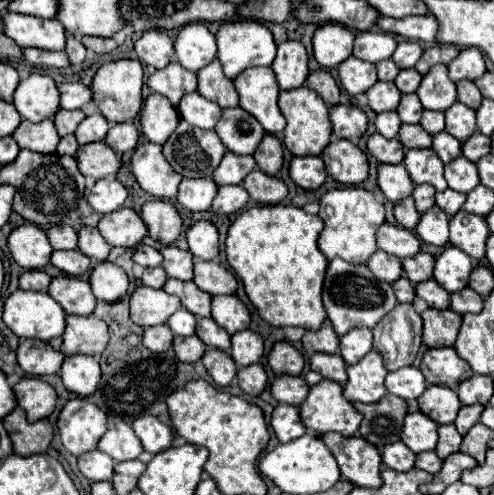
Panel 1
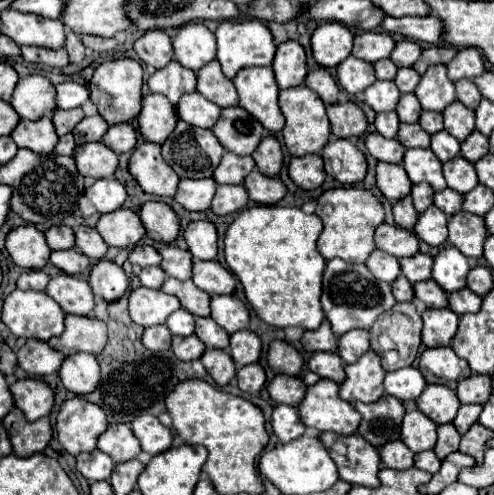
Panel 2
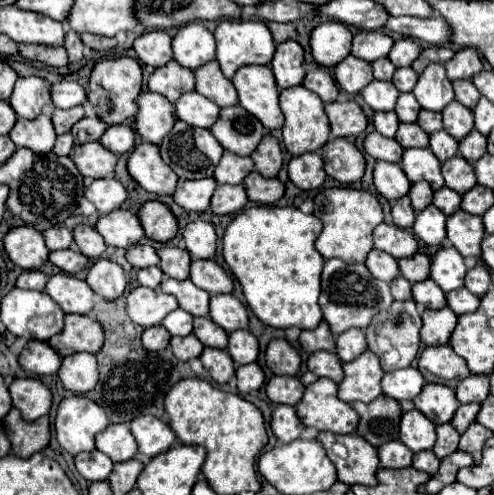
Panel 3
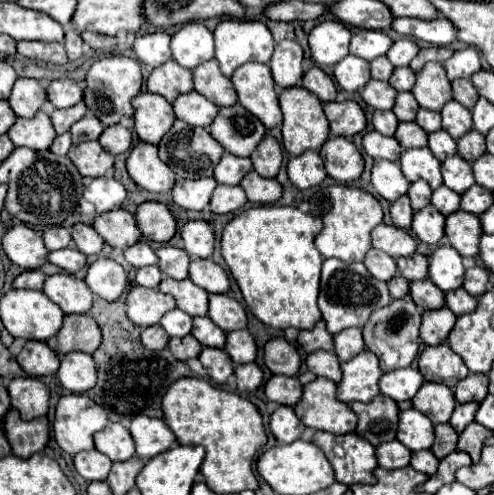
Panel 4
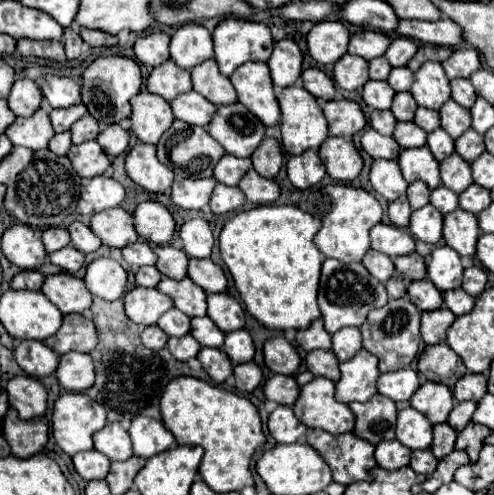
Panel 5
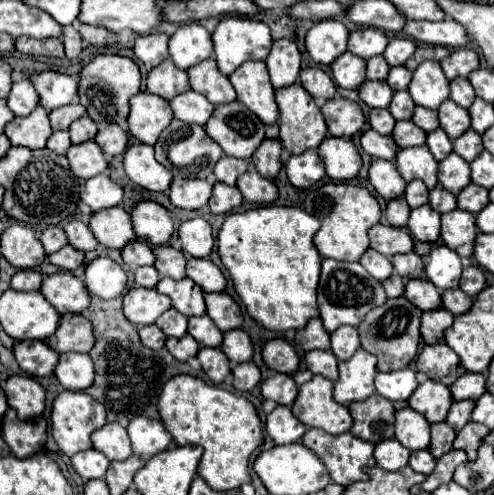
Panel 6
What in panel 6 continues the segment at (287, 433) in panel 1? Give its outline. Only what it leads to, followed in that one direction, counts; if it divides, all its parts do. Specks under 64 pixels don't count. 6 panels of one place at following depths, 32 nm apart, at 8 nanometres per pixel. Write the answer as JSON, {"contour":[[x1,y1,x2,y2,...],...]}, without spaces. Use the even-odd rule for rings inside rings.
{"contour":[[276,406,268,414,266,430,276,444,292,444,304,436,306,426,292,414,288,406]]}

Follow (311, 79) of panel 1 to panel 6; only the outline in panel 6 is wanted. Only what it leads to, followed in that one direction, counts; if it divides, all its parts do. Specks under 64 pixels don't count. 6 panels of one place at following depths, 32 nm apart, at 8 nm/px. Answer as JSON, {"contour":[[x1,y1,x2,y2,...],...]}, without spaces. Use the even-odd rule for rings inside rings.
{"contour":[[304,68,300,72,300,82,316,100,330,100,336,94,332,78,320,68]]}

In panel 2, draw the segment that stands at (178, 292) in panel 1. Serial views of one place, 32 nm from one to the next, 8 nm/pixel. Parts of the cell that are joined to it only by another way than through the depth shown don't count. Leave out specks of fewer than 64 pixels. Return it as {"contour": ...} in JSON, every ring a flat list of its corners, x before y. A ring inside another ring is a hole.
{"contour":[[166,278,162,292,174,294,180,300,180,306,194,316,210,316,210,294,194,286,192,280,180,282,176,278]]}

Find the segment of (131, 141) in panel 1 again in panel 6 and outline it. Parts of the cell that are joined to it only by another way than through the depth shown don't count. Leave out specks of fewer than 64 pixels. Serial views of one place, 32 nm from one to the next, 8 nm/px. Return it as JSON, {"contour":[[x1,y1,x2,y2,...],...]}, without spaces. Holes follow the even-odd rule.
{"contour":[[108,124,106,128,98,130,98,134,96,134,94,140,102,148,104,156,112,158,112,156,118,156,118,154,122,154,126,150,128,134,118,124]]}

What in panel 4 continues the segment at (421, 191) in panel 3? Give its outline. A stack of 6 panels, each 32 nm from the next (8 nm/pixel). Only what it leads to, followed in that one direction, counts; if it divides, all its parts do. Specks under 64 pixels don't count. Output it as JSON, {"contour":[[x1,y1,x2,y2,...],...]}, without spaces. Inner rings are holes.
{"contour":[[418,180,418,182,410,184,408,198,412,202,412,210,420,210,426,204,430,204,430,194,432,194,432,190,428,188,428,184,424,180]]}

